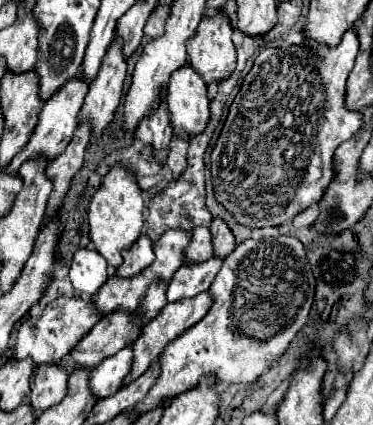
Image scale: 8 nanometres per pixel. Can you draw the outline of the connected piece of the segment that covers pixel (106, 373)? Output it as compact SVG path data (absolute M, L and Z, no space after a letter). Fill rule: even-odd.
M127 347L107 357L93 369L91 387L95 389L95 393L99 393L99 399L107 397L109 393L115 393L123 385L123 379L129 375L131 365L133 365L133 347Z

